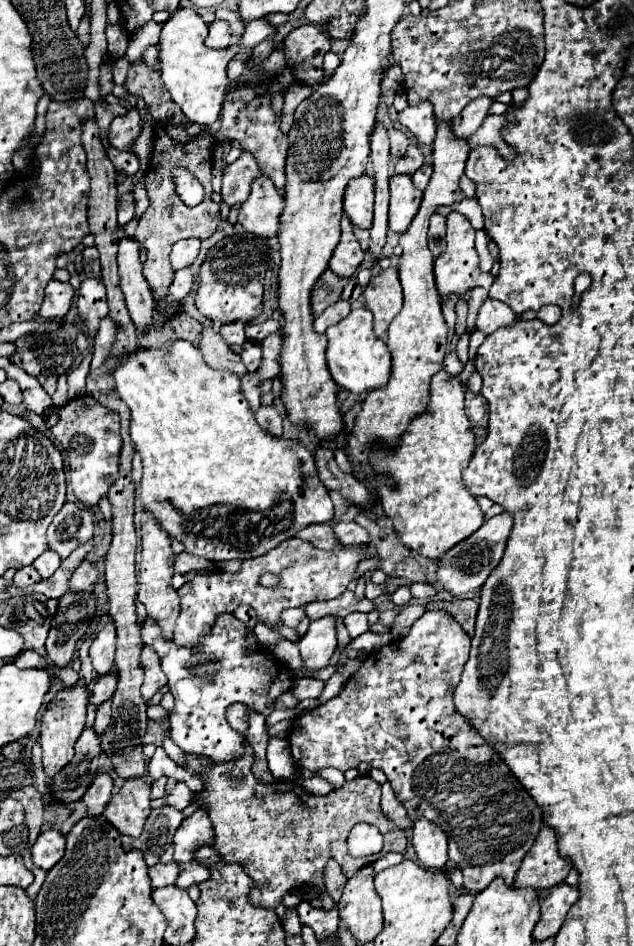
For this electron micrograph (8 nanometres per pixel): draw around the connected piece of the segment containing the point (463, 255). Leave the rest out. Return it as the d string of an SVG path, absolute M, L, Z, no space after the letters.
M451 212L447 216L447 248L445 254L435 258L435 284L439 290L439 296L445 300L451 294L461 296L463 292L481 286L485 290L491 288L493 284L493 276L491 274L483 274L477 268L477 250L475 250L475 230L471 226L471 222L459 214L459 212Z

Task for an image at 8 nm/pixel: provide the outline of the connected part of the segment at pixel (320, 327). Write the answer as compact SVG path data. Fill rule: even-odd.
M345 300L335 302L333 306L329 306L329 308L327 308L327 310L325 310L317 320L315 320L315 332L323 334L329 326L333 326L333 324L341 322L349 312L351 312L349 302L345 302Z

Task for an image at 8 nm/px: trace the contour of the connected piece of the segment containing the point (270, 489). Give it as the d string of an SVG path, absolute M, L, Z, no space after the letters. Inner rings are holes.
M175 340L169 348L169 352L161 350L137 350L129 356L123 356L119 366L113 372L115 384L117 384L117 394L121 400L131 408L131 440L135 444L135 450L143 456L143 480L141 480L141 500L143 506L161 522L161 526L171 534L171 538L177 538L185 544L189 554L203 556L211 562L221 562L221 560L247 560L253 556L263 556L263 552L269 552L277 548L277 544L293 538L299 530L311 526L311 524L325 524L333 518L333 502L329 498L327 488L321 484L315 468L313 454L301 444L301 442L291 442L285 438L277 438L257 424L251 406L247 398L241 392L241 380L233 372L225 370L215 370L209 368L201 356L201 352L187 340Z

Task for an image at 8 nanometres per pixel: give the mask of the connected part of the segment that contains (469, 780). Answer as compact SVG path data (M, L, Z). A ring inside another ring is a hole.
M425 612L405 638L369 654L339 696L295 718L289 746L293 766L297 770L317 772L333 766L345 772L349 768L357 768L359 762L367 762L383 770L397 798L405 806L407 816L411 820L427 818L435 822L445 830L447 838L455 842L455 856L449 856L449 860L461 868L465 890L477 894L497 876L501 876L505 884L513 886L515 872L519 870L525 854L531 850L543 826L543 818L535 800L525 792L507 764L497 758L493 748L481 740L479 732L453 708L455 684L461 678L469 650L469 634L447 612Z

